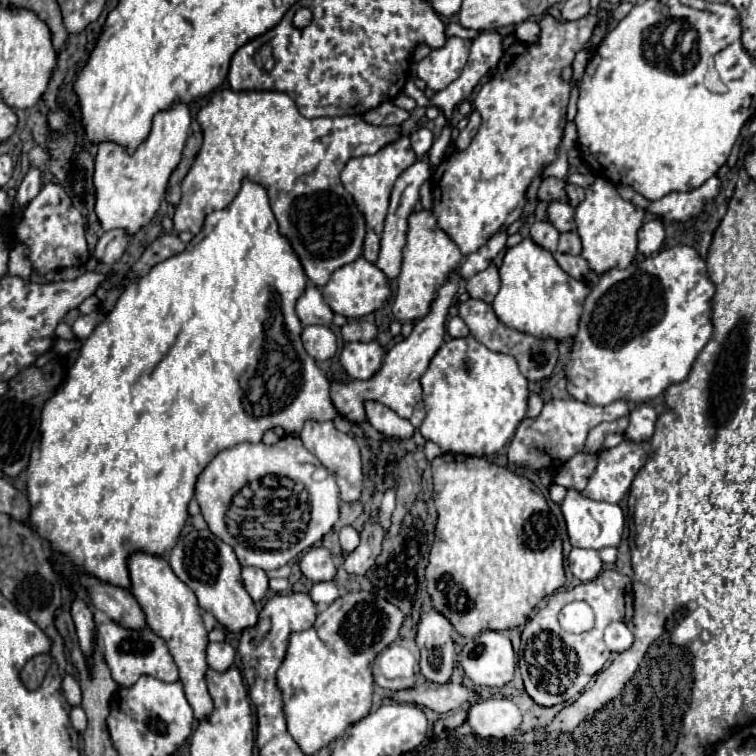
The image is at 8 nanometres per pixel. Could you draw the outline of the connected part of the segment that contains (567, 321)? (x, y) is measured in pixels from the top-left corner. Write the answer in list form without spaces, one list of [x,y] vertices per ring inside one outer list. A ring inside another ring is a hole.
[[[530,236],[520,244],[508,248],[500,266],[500,292],[494,298],[494,312],[506,326],[528,332],[532,336],[550,336],[556,340],[568,340],[578,330],[582,304],[590,292],[586,282],[578,282],[560,270],[552,252],[538,246]]]

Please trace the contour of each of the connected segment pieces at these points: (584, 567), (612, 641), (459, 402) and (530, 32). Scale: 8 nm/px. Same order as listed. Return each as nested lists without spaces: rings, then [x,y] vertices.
[[[572,548],[572,552],[568,554],[568,564],[572,574],[582,582],[588,582],[602,572],[602,560],[596,550]]]
[[[612,622],[612,624],[606,628],[604,642],[606,642],[606,646],[608,646],[612,652],[624,652],[624,650],[628,650],[628,648],[632,646],[634,636],[632,636],[630,628],[628,628],[624,622]]]
[[[472,336],[448,340],[430,360],[428,370],[420,378],[422,400],[426,408],[426,418],[418,428],[424,440],[436,442],[442,452],[466,454],[466,456],[490,456],[496,454],[514,436],[518,424],[526,416],[528,408],[528,380],[520,374],[516,360],[510,354],[500,354],[488,350],[484,344],[476,342]]]
[[[522,22],[516,28],[516,38],[526,42],[526,44],[536,44],[540,38],[540,26],[538,22]]]

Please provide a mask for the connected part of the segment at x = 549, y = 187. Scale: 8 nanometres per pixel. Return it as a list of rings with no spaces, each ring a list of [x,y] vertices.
[[[544,178],[540,188],[538,188],[538,200],[544,200],[544,202],[562,200],[564,198],[564,186],[566,186],[566,182],[560,178]]]

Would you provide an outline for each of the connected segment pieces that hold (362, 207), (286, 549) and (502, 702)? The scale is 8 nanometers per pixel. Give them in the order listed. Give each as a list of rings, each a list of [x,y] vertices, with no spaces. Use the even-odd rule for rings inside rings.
[[[402,136],[396,142],[392,142],[386,148],[382,148],[380,152],[376,152],[372,156],[366,156],[366,158],[352,158],[344,166],[344,170],[340,174],[342,184],[348,190],[348,194],[352,194],[352,198],[356,202],[356,208],[364,214],[366,226],[370,230],[374,230],[376,234],[382,234],[384,218],[386,218],[388,202],[390,202],[390,192],[392,192],[392,186],[394,186],[396,178],[408,166],[412,166],[412,162],[414,162],[414,154],[412,154],[412,146],[410,146],[410,138]]]
[[[284,436],[276,444],[266,446],[258,444],[238,444],[234,448],[222,450],[212,458],[212,462],[202,470],[196,480],[196,500],[200,504],[200,512],[208,524],[208,530],[234,548],[242,566],[256,566],[262,570],[274,570],[288,564],[292,558],[302,554],[306,548],[314,546],[326,532],[332,530],[338,520],[338,486],[332,474],[320,464],[320,460],[310,454],[298,436]],[[250,484],[268,484],[262,494],[256,492],[256,502],[234,502],[236,494]]]
[[[488,698],[472,704],[468,710],[468,724],[484,738],[506,738],[518,730],[520,722],[522,714],[508,698]]]

